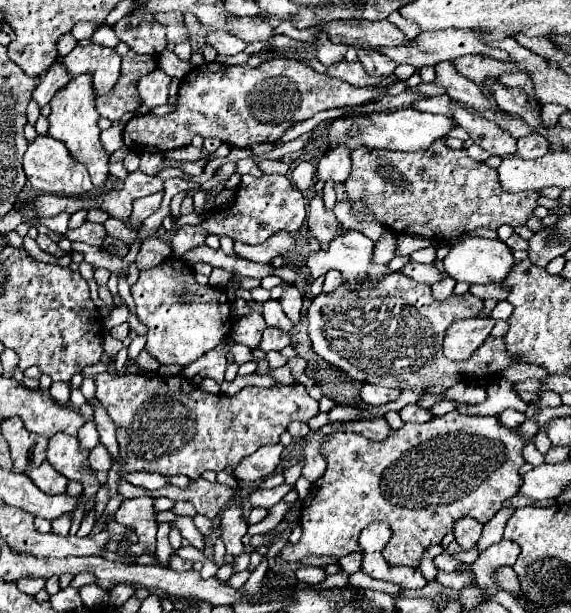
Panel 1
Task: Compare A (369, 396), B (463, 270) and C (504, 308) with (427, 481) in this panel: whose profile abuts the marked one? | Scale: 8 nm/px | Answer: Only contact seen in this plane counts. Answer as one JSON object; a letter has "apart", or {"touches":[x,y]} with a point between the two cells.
{"A":"apart","B":"apart","C":"apart"}

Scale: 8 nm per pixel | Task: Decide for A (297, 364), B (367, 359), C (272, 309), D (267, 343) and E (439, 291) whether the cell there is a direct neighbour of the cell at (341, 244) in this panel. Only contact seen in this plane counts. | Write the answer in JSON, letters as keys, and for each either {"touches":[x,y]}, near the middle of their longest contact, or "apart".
{"A":"apart","B":{"touches":[365,280]},"C":"apart","D":"apart","E":"apart"}

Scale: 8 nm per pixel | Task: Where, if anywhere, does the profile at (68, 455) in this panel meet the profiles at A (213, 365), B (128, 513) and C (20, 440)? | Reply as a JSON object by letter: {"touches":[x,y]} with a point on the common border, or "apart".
{"A":"apart","B":"apart","C":{"touches":[46,449]}}

